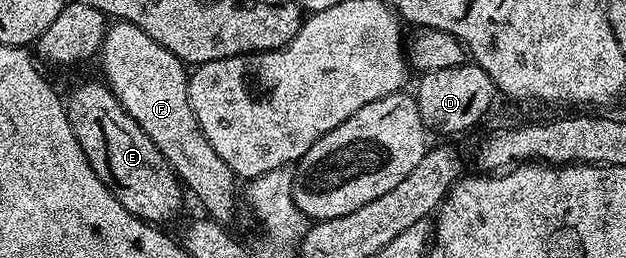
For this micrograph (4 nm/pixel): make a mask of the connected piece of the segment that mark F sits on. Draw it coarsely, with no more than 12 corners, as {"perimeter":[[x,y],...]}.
{"perimeter":[[139,26],[106,27],[100,60],[123,110],[212,219],[239,180],[191,110],[186,65]]}

